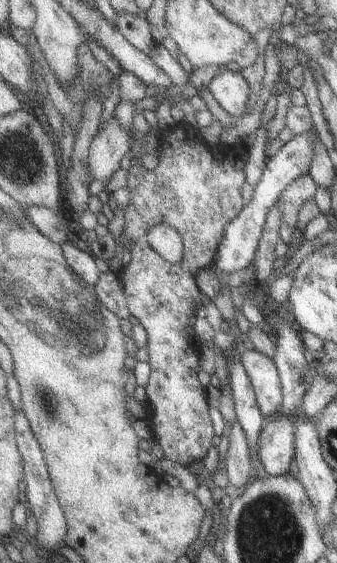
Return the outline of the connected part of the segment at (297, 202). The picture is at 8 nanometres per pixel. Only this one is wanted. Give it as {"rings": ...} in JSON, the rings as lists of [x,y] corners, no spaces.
{"rings":[[[312,174],[301,176],[299,180],[295,180],[291,186],[285,189],[278,200],[281,210],[285,212],[283,216],[283,228],[281,229],[282,239],[291,244],[292,238],[299,224],[299,212],[303,210],[303,206],[311,200],[315,200],[319,185]]]}

